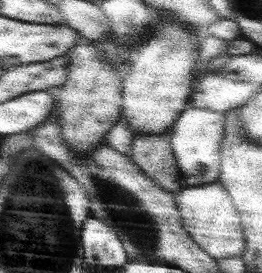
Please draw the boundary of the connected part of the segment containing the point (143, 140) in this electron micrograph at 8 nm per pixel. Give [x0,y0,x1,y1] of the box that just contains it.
[131,134,184,195]

